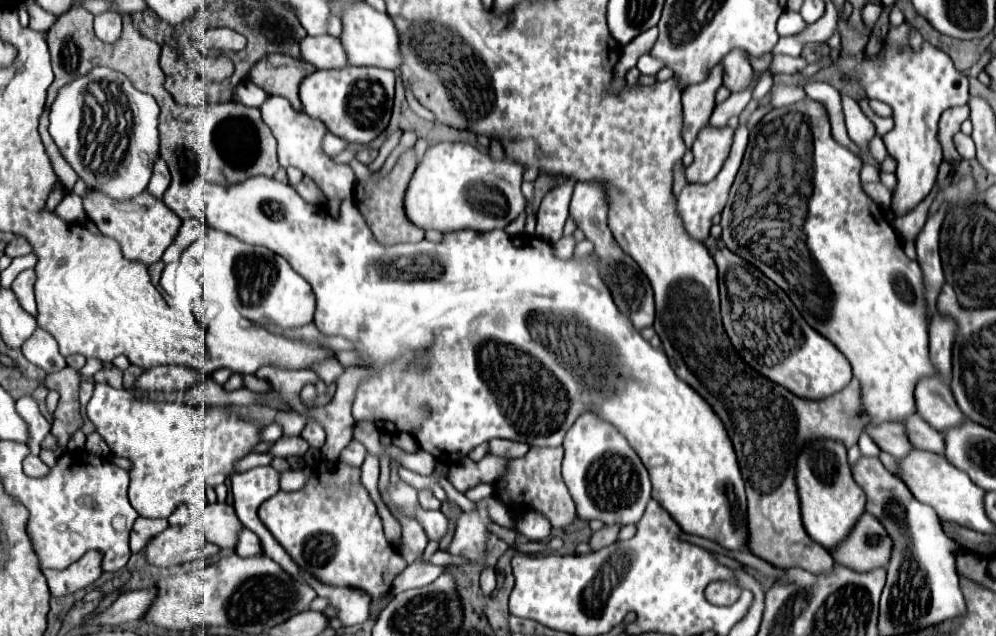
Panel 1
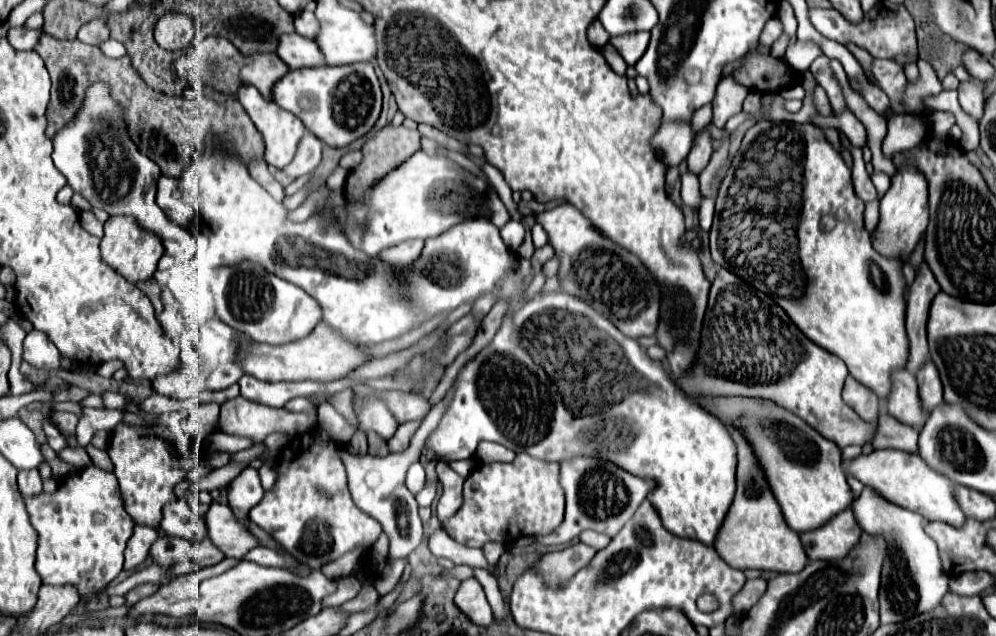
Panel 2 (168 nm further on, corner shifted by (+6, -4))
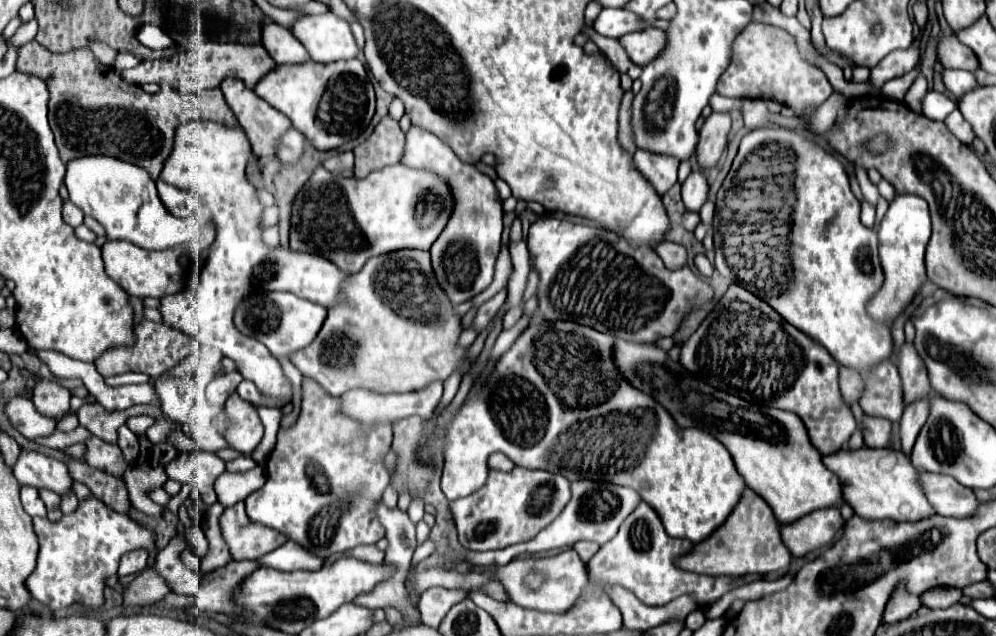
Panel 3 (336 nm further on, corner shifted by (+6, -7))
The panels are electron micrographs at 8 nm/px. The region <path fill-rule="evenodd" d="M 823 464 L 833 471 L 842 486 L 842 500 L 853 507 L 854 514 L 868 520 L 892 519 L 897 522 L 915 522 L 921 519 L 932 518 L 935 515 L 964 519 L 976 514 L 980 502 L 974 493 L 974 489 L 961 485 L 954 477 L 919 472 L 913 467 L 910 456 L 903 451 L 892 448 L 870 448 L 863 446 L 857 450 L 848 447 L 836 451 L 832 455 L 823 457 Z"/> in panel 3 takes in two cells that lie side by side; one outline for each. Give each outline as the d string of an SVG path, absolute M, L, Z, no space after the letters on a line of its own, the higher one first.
M866 446L850 450L846 447L824 456L823 464L841 480L844 503L849 503L854 514L864 519L915 522L937 515L921 486L920 472L913 467L910 456L901 450Z
M922 471L920 483L927 500L942 517L971 517L980 506L974 489L961 485L954 477Z

